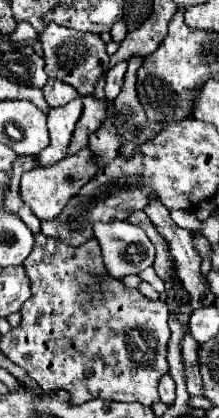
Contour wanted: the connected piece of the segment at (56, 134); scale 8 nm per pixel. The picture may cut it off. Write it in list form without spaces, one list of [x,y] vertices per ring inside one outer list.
[[[81,97],[73,99],[71,103],[67,103],[63,107],[55,107],[49,111],[47,125],[49,125],[51,143],[35,157],[37,165],[41,165],[41,167],[53,165],[67,155],[67,147],[71,143],[75,123],[81,117],[81,115],[77,115],[77,111],[81,111]]]

